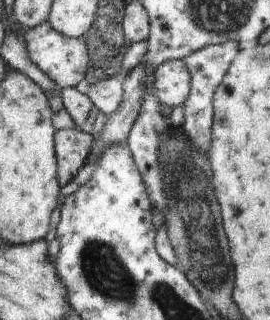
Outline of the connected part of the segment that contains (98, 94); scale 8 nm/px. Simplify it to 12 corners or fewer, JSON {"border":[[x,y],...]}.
{"border":[[124,75],[92,84],[85,92],[108,116],[124,96]]}

